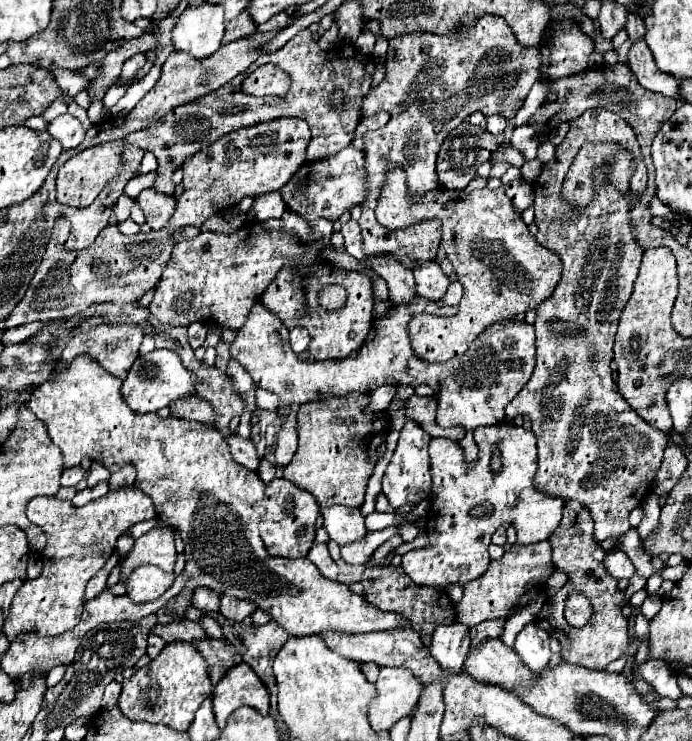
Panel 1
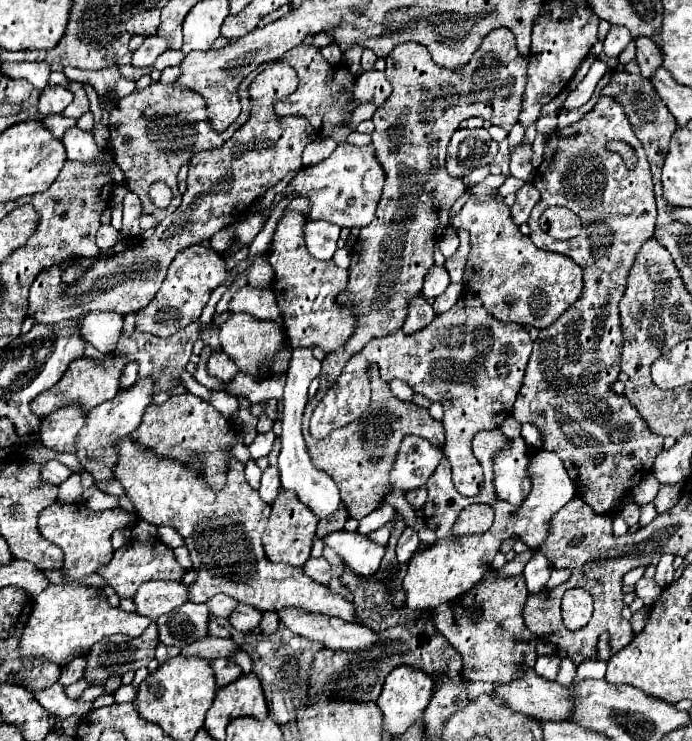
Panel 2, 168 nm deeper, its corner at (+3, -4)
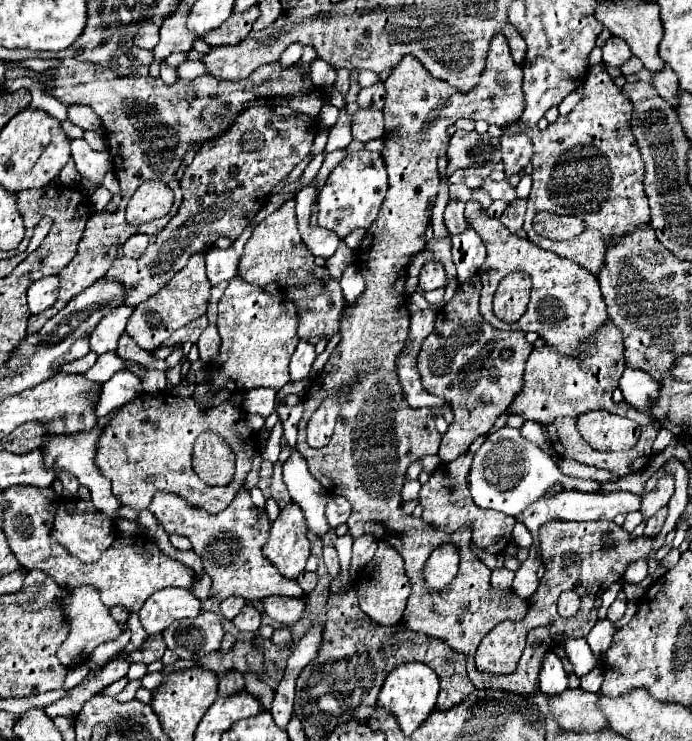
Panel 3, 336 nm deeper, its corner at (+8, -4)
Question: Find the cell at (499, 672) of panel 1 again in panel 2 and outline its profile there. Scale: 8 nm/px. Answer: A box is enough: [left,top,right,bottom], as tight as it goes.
[493,666,571,720]

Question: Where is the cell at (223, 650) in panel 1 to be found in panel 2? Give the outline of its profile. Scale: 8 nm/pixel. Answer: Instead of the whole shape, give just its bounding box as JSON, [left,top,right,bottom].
[211,658,241,688]

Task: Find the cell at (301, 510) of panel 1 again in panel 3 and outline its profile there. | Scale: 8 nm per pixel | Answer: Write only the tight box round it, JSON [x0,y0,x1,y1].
[264,502,310,580]

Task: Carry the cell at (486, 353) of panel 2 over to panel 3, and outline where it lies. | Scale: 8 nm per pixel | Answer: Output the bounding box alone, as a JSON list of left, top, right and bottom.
[418,276,532,462]

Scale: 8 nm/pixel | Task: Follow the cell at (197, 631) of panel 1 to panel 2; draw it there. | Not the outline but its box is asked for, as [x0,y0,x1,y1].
[181,636,239,660]

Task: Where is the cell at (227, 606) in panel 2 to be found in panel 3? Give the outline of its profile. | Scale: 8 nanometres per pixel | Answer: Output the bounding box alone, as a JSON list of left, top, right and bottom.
[220,598,246,620]

